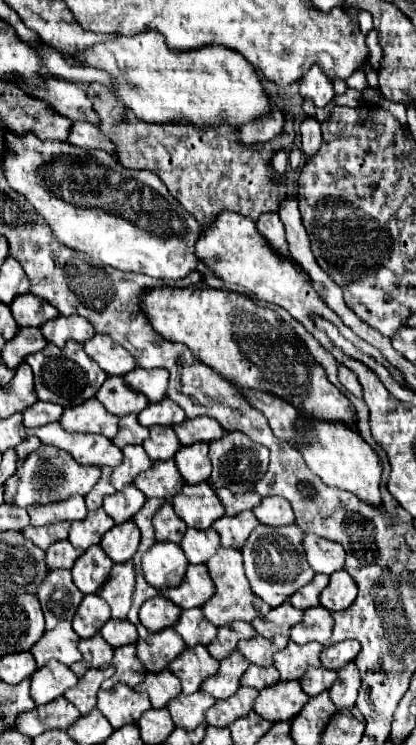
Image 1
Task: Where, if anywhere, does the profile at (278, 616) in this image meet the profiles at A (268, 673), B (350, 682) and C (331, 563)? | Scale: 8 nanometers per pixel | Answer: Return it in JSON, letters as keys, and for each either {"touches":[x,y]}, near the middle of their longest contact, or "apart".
{"A":"apart","B":"apart","C":"apart"}

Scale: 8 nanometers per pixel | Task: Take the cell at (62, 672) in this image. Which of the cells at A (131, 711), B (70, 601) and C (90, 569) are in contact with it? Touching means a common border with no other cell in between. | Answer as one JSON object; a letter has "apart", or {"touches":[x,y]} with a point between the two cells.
{"A":"apart","B":"apart","C":"apart"}

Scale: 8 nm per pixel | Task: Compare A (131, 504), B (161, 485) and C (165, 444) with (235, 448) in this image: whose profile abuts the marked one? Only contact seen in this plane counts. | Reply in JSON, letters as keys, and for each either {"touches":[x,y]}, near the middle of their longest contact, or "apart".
{"A":"apart","B":"apart","C":"apart"}

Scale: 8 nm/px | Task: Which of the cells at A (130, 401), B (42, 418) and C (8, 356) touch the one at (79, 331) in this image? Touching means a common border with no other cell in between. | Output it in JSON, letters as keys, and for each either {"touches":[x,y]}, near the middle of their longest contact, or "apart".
{"A":"apart","B":"apart","C":{"touches":[44,335]}}

